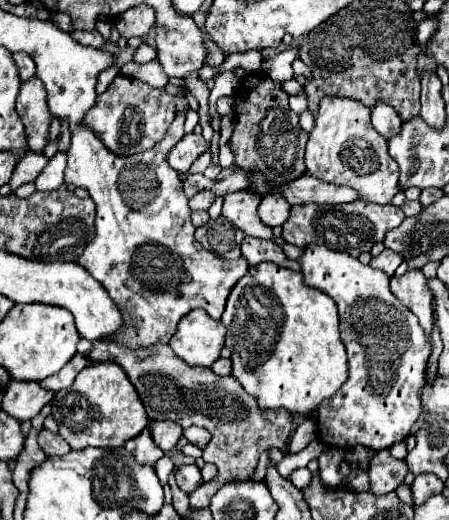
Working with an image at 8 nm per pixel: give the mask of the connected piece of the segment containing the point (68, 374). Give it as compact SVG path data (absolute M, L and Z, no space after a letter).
M76 354L60 372L56 372L56 374L48 376L46 380L42 380L40 386L46 388L46 390L52 390L52 392L58 392L58 390L62 390L62 388L68 388L68 386L72 384L72 380L76 378L76 374L78 374L84 366L88 366L88 360L86 360L82 354Z

